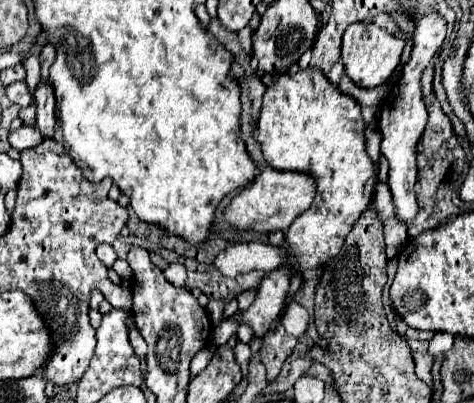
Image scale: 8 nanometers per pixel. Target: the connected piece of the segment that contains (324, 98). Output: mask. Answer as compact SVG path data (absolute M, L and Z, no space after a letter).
M304 68L304 70L298 70L296 74L278 74L264 92L256 140L260 142L266 162L276 170L308 172L318 182L318 192L316 192L312 206L304 214L300 214L286 232L290 264L296 266L300 274L316 266L328 264L340 252L344 238L348 236L348 232L352 230L360 214L374 200L378 176L376 176L374 162L366 154L364 130L366 130L366 122L362 118L360 104L352 96L342 94L316 68Z

